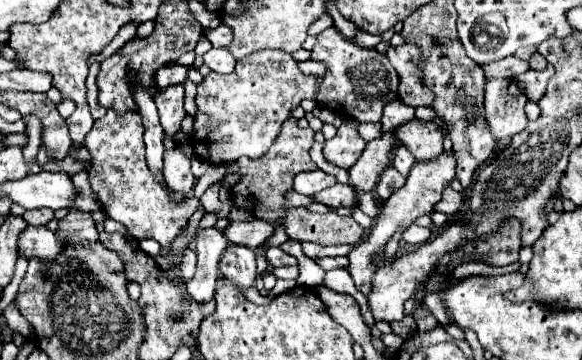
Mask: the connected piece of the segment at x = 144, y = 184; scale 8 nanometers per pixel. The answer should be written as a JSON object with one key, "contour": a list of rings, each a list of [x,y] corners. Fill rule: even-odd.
{"contour":[[[108,110],[104,118],[96,120],[94,128],[84,140],[84,146],[92,156],[92,168],[88,172],[90,184],[106,216],[124,224],[124,228],[136,240],[154,238],[162,248],[168,248],[186,228],[190,216],[196,212],[198,200],[186,198],[186,202],[170,202],[166,186],[156,180],[146,166],[142,134],[144,128],[138,114],[126,114],[126,118],[118,118],[114,110]]]}

